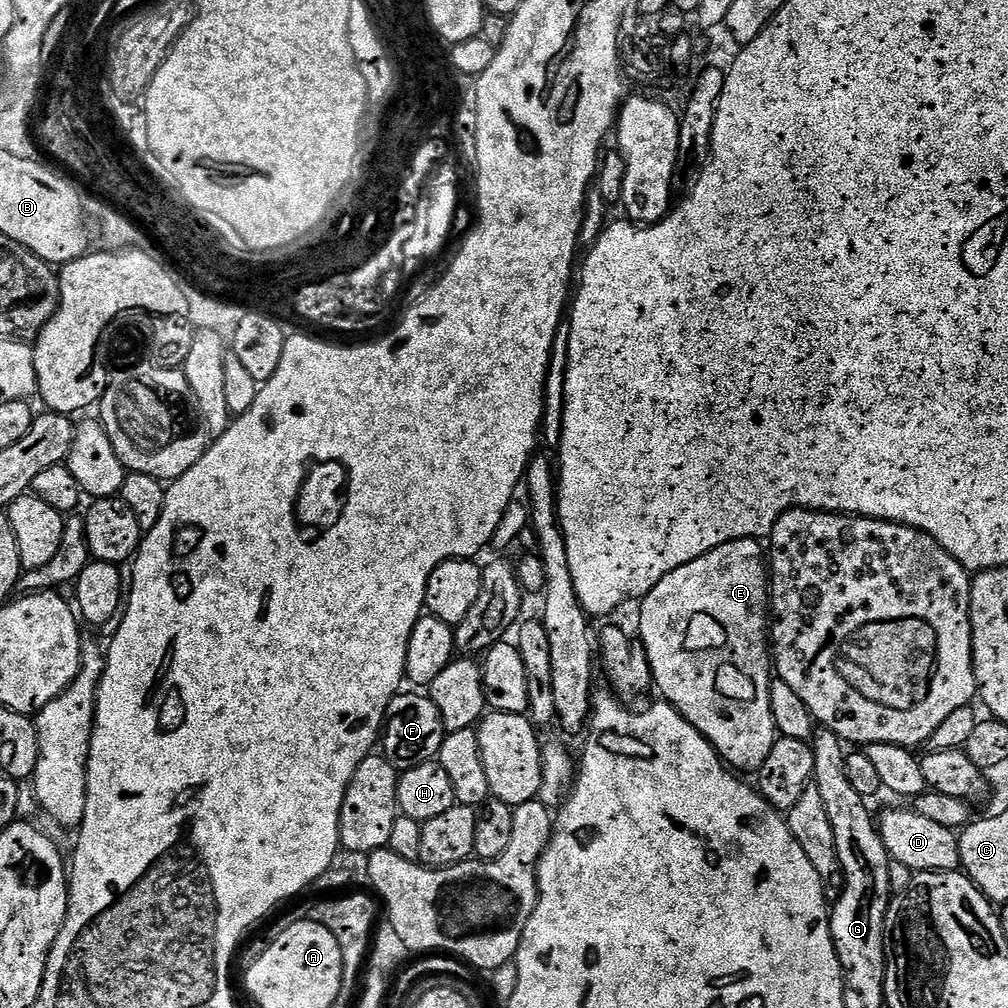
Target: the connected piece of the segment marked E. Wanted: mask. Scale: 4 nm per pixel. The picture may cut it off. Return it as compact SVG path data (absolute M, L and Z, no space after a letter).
M759 539L726 542L710 550L710 554L702 554L702 558L694 558L694 562L686 562L686 566L678 566L678 570L666 574L666 578L662 578L662 582L658 582L658 586L654 586L654 590L650 590L650 594L646 594L638 604L640 608L638 637L644 644L649 658L655 691L660 691L664 695L661 697L667 703L673 704L682 714L682 718L686 718L686 722L690 722L694 730L698 730L714 745L721 760L740 774L759 773L766 758L770 758L770 750L778 739L774 714L770 710L770 686L774 679L774 664L770 659L770 568L766 563L765 545L763 548L760 544L763 543Z

